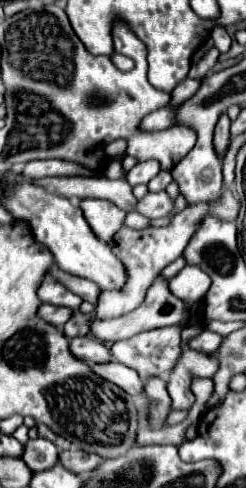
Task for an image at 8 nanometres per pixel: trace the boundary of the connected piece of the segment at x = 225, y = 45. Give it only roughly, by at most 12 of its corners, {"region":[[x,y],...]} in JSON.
{"region":[[220,24],[212,30],[214,46],[220,52],[230,48],[230,36]]}

